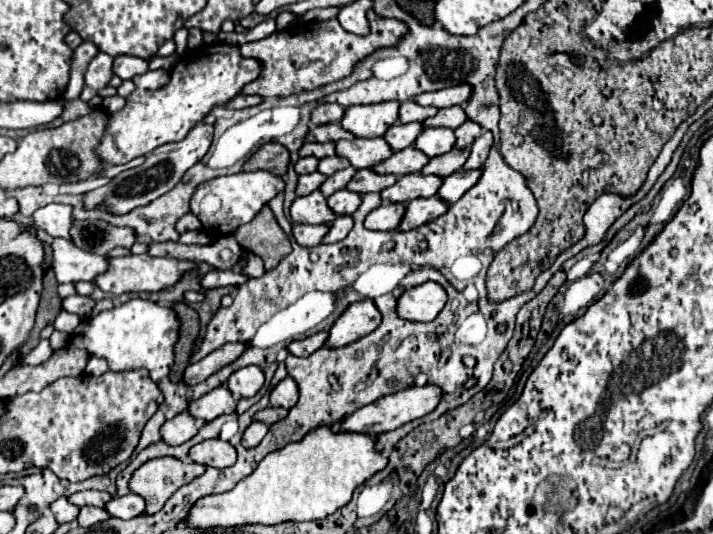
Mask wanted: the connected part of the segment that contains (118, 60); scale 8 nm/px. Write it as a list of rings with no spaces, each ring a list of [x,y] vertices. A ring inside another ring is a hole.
[[[120,54],[120,56],[114,58],[114,68],[112,70],[122,80],[130,80],[136,74],[148,72],[148,62],[146,60],[140,60],[138,56],[124,56],[124,54]]]

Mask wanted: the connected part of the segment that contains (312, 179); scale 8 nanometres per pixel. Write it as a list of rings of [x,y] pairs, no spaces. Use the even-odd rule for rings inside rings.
[[[320,172],[304,174],[304,176],[300,176],[300,178],[298,178],[296,194],[298,194],[298,196],[306,196],[306,194],[310,194],[310,192],[318,190],[318,188],[322,186],[322,182],[324,182],[324,180],[326,180],[326,176],[324,176],[324,174],[320,174]]]

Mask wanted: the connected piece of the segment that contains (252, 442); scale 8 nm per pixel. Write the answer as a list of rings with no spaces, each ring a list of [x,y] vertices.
[[[252,422],[248,430],[242,436],[242,446],[244,448],[254,448],[262,442],[262,438],[268,434],[268,426],[264,422]]]

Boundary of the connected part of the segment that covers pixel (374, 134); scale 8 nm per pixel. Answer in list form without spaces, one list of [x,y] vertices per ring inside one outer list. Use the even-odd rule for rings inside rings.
[[[400,102],[352,106],[344,112],[340,124],[358,138],[378,138],[384,136],[390,126],[398,124],[398,108]]]

